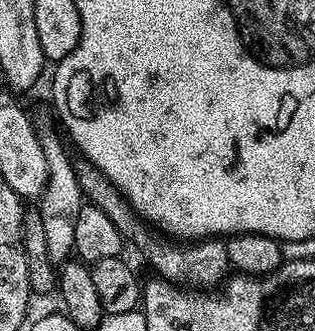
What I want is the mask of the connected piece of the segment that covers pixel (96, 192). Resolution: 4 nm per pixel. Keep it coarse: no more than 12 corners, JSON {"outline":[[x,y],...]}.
{"outline":[[90,161],[83,199],[100,208],[155,275],[218,288],[232,267],[221,237],[183,244],[155,232]]}

